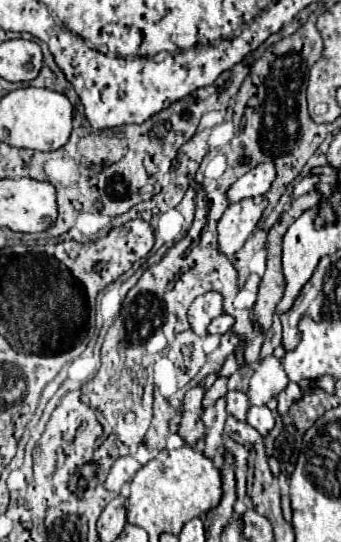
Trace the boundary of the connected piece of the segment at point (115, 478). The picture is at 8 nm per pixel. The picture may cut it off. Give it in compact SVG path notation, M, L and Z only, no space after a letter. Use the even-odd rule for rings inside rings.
M121 456L121 458L113 464L113 468L109 470L109 474L107 474L107 480L105 480L107 490L119 492L121 486L127 484L139 468L141 468L141 464L139 464L133 456Z

